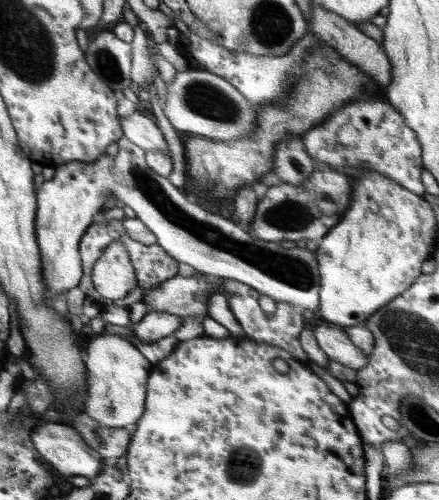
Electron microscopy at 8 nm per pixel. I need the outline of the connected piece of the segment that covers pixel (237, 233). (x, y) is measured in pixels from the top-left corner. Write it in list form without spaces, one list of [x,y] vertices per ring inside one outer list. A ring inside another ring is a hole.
[[[126,137],[118,140],[116,156],[100,155],[92,162],[72,161],[55,168],[51,180],[37,190],[36,240],[41,275],[48,296],[58,296],[79,285],[83,275],[79,244],[92,218],[113,194],[129,206],[131,214],[156,236],[158,243],[178,263],[189,264],[213,279],[234,279],[302,310],[319,310],[319,268],[315,251],[284,248],[281,241],[265,241],[235,221],[200,207],[183,189],[156,174],[145,161],[145,150]]]

